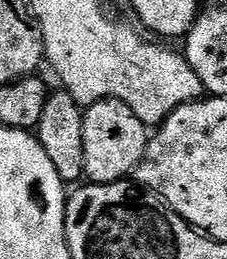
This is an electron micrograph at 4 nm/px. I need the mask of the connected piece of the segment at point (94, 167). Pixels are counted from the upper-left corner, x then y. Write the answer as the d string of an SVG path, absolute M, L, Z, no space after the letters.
M118 97L105 98L85 107L82 115L84 124L84 168L85 177L91 183L112 184L129 179L135 173L151 140L148 128L132 112L128 103Z

